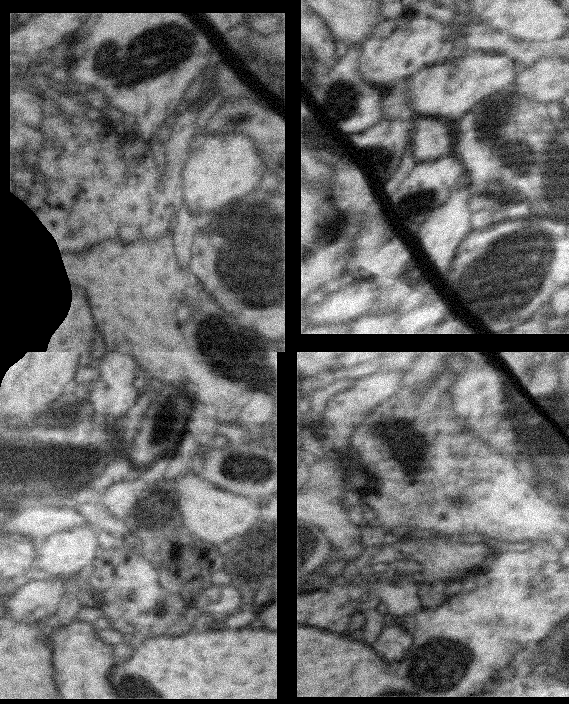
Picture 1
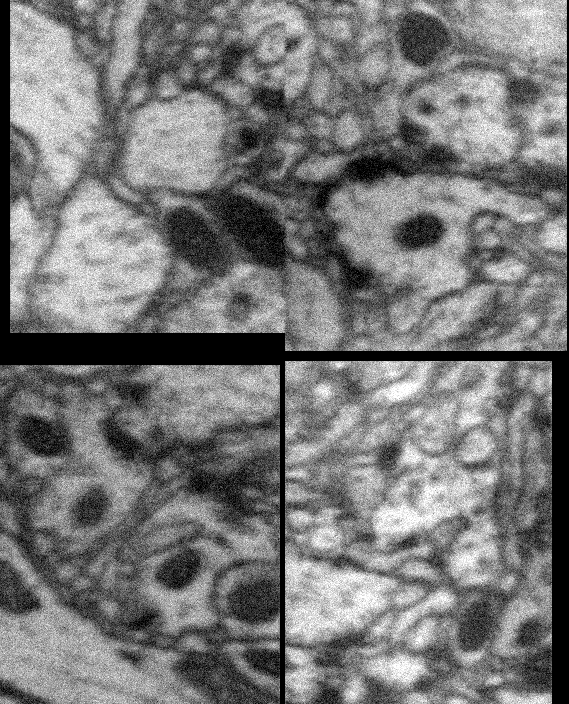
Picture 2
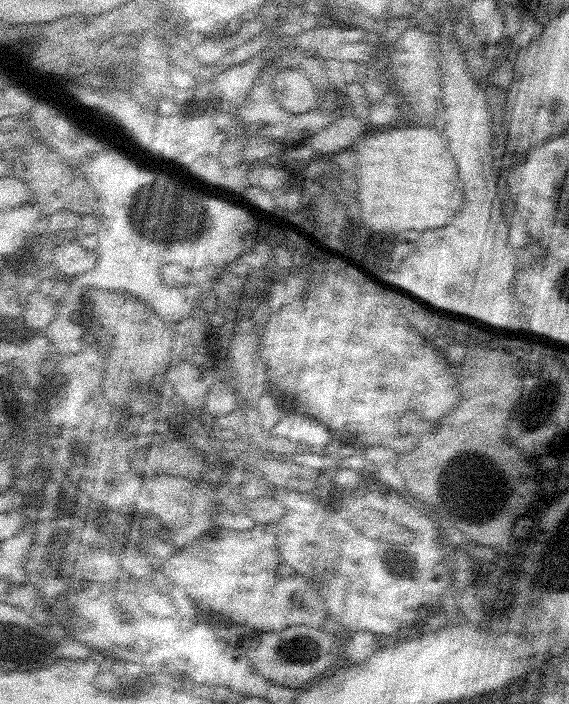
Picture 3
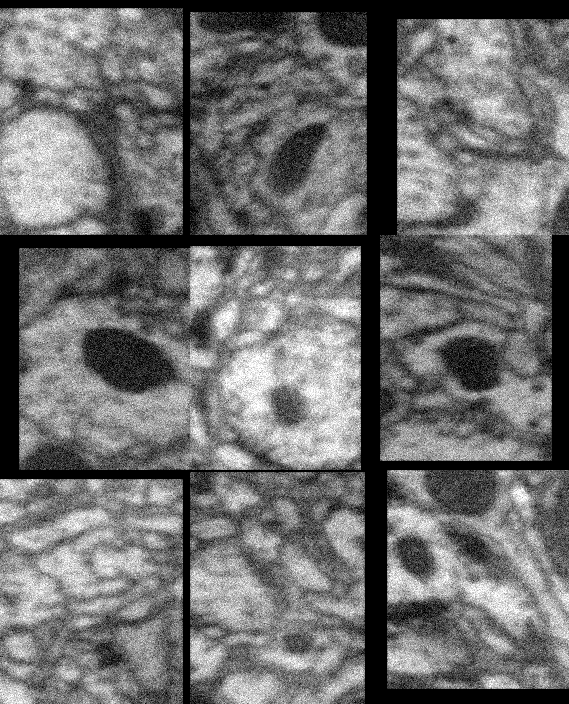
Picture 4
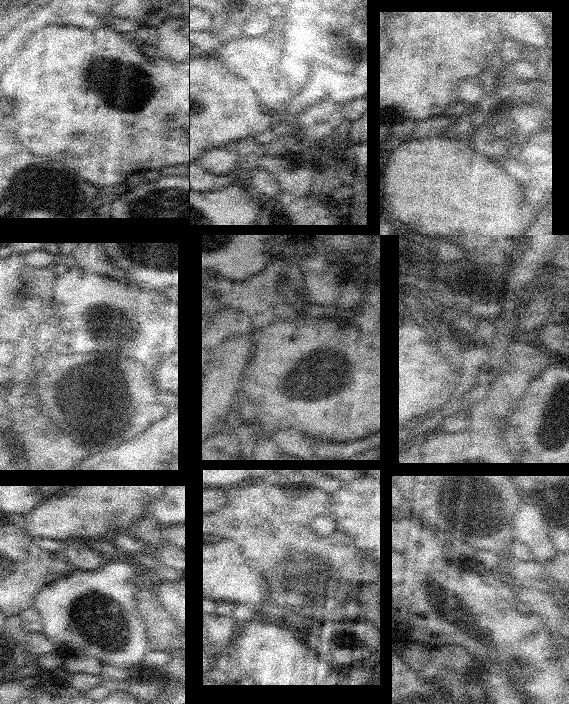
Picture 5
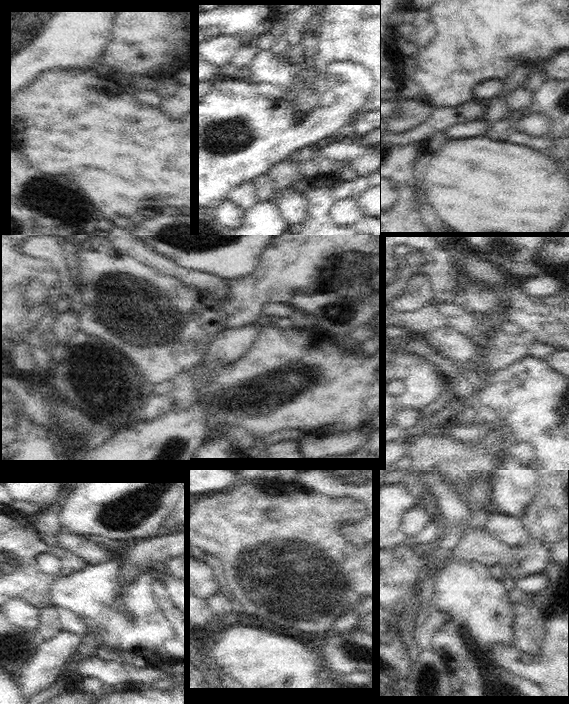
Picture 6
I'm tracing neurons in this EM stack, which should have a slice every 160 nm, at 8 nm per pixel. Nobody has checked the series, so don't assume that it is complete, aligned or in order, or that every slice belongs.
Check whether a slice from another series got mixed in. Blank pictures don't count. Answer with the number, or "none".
1

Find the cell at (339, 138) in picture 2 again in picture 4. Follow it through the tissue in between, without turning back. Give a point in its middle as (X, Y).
(23, 647)

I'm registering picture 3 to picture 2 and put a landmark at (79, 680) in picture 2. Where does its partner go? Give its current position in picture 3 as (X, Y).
(473, 661)

